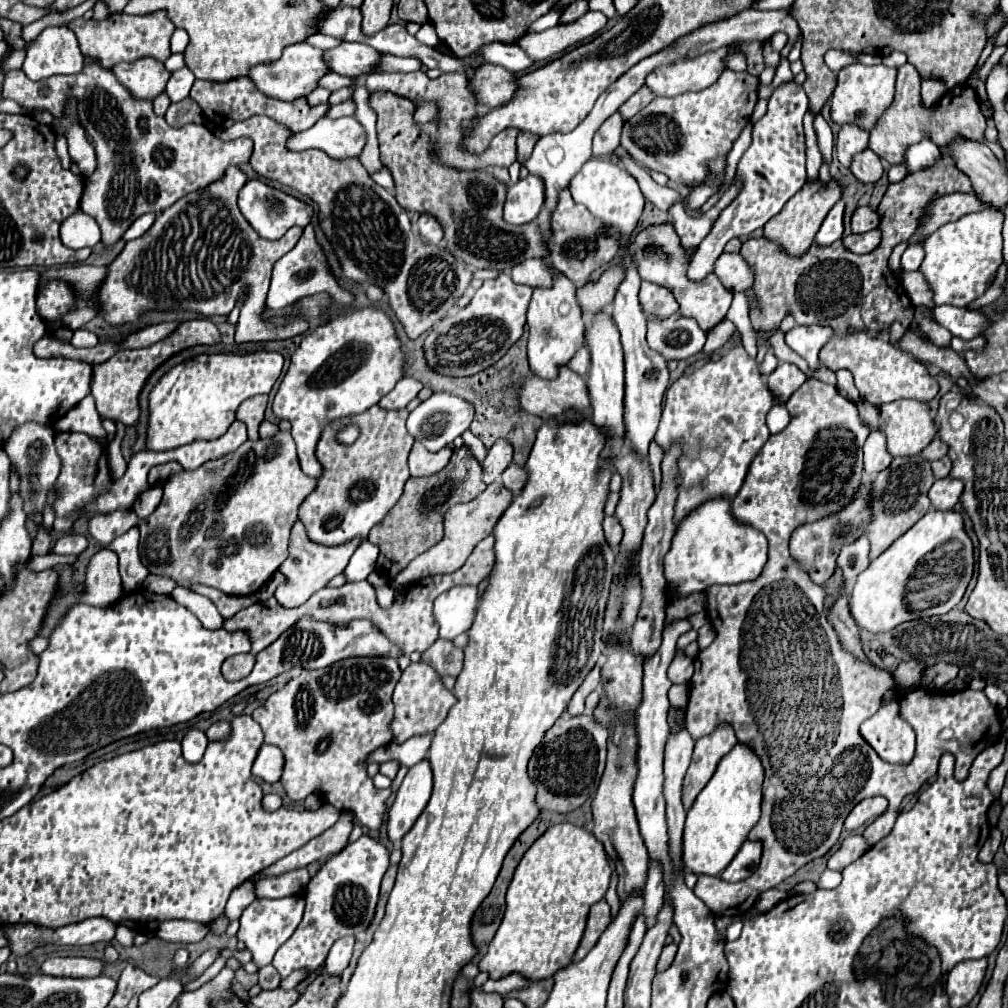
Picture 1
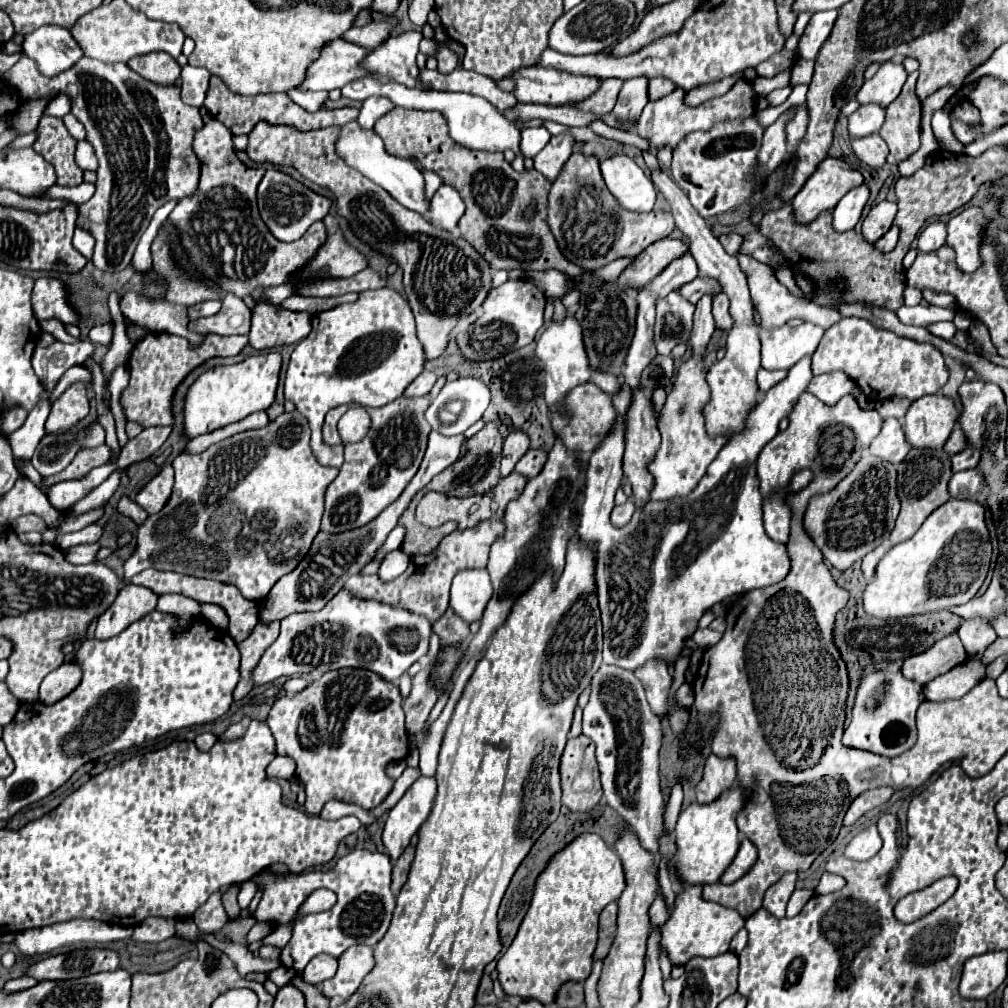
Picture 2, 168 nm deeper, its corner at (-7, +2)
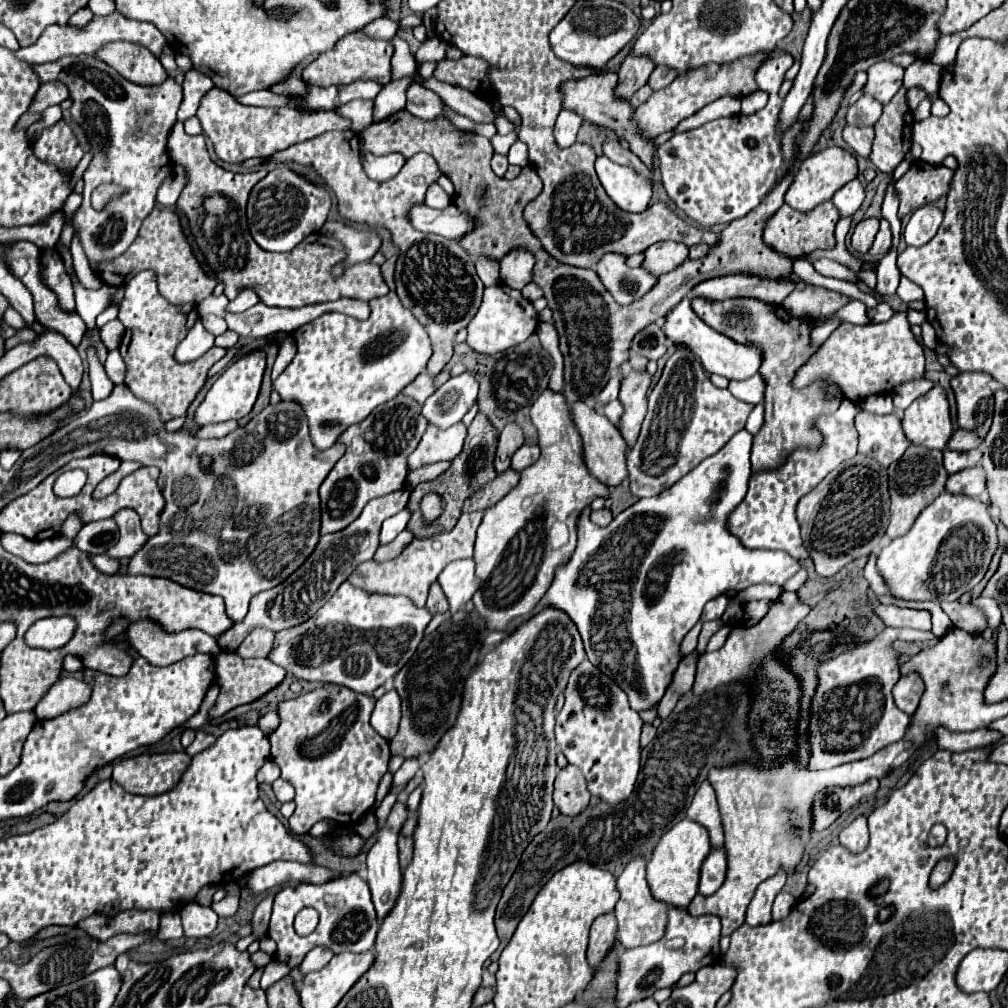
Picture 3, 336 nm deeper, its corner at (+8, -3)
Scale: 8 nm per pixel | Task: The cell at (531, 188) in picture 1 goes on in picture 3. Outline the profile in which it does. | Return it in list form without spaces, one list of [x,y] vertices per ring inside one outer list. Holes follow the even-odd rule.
[[[561,111],[553,129],[553,137],[557,147],[567,149],[575,143],[575,135],[581,127],[581,117],[577,117],[577,113],[569,113],[569,111]]]

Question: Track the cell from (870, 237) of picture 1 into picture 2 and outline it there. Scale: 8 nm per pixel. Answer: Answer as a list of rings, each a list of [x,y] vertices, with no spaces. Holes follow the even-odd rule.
[[[892,226],[892,228],[882,236],[882,240],[876,242],[874,246],[876,246],[880,252],[890,252],[890,250],[894,250],[894,246],[896,246],[896,242],[898,242],[898,234],[900,234],[900,228],[898,228],[898,226]]]

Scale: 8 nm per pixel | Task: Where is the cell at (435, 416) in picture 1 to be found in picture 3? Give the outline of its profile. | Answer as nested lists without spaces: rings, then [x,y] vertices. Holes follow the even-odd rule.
[[[469,373],[451,377],[423,403],[421,413],[429,425],[449,429],[451,425],[459,423],[463,415],[475,405],[477,389],[479,385]]]

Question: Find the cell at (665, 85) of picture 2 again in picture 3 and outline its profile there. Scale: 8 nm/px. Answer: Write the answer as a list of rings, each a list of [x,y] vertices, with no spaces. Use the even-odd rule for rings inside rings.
[[[655,67],[653,73],[651,73],[651,77],[649,77],[649,81],[647,81],[647,85],[649,85],[653,91],[661,91],[661,89],[667,87],[675,77],[677,77],[677,73],[675,73],[673,69],[669,69],[669,67]]]

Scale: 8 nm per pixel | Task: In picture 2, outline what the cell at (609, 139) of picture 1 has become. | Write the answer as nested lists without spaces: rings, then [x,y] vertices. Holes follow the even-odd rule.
[[[636,76],[636,78],[624,80],[622,90],[618,94],[618,102],[612,112],[620,118],[622,124],[626,124],[626,122],[638,120],[646,104],[648,104],[648,78]]]

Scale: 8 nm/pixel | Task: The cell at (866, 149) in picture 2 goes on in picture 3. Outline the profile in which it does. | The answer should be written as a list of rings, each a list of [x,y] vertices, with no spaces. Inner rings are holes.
[[[845,127],[843,129],[843,139],[847,143],[847,147],[857,155],[867,159],[871,153],[871,141],[873,141],[873,127],[869,129],[853,129],[853,127]]]

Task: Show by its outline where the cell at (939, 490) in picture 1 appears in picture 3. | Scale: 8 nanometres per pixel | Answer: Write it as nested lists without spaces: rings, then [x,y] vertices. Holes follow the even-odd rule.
[[[971,467],[965,471],[959,471],[955,475],[949,475],[947,483],[945,483],[945,491],[947,493],[961,493],[961,495],[969,495],[975,497],[985,489],[985,473],[981,467]]]

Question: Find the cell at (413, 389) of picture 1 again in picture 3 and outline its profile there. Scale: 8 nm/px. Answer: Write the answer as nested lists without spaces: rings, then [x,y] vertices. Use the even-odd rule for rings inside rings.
[[[423,371],[423,373],[419,373],[419,377],[415,377],[415,381],[413,381],[411,385],[407,385],[401,393],[407,395],[407,397],[411,397],[411,399],[415,399],[417,403],[423,403],[433,391],[435,391],[435,387],[433,387],[433,377]]]

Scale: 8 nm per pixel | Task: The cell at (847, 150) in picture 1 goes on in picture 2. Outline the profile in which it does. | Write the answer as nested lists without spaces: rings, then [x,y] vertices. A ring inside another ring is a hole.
[[[862,104],[848,118],[850,138],[862,138],[872,132],[878,132],[884,124],[884,118],[886,118],[886,108],[882,108],[880,104]]]

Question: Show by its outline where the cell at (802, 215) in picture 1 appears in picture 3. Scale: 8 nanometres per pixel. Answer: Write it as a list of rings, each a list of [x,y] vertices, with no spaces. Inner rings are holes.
[[[841,147],[823,149],[819,153],[813,153],[799,165],[793,183],[791,183],[789,191],[785,193],[785,203],[797,211],[811,211],[819,203],[829,201],[843,185],[847,185],[855,177],[857,177],[857,159],[849,151],[845,151]]]

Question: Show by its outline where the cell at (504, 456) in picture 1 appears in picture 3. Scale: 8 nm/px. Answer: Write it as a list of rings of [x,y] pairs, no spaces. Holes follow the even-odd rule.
[[[505,425],[505,429],[499,435],[499,443],[497,443],[497,453],[495,453],[495,471],[503,473],[505,469],[509,469],[511,457],[513,453],[525,443],[521,427],[517,425]]]

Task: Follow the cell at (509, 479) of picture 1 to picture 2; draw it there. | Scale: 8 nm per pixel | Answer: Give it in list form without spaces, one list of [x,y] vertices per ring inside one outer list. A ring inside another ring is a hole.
[[[528,450],[522,458],[520,458],[520,462],[516,464],[516,472],[518,474],[522,474],[524,478],[534,478],[534,476],[538,476],[540,474],[540,470],[542,470],[542,466],[546,464],[546,452],[544,450]]]

